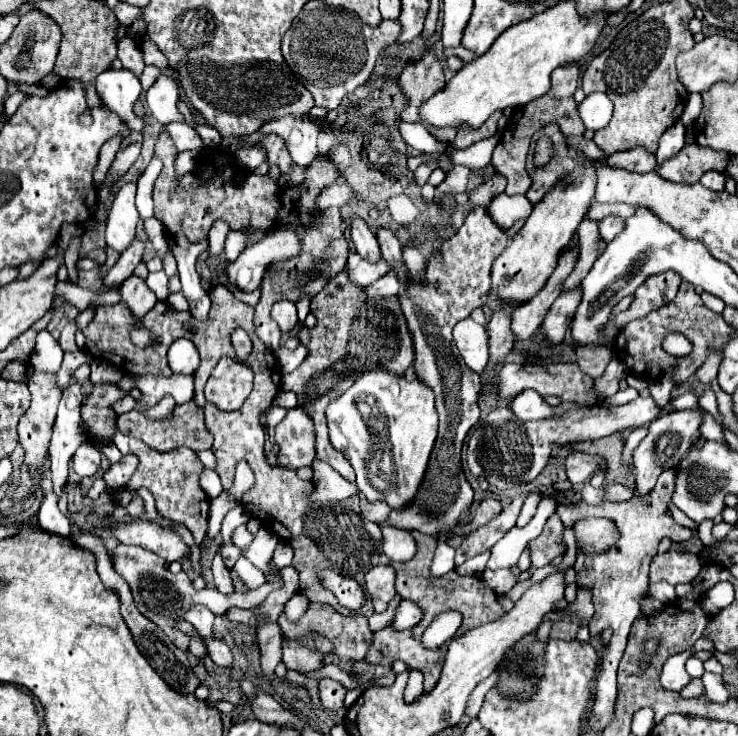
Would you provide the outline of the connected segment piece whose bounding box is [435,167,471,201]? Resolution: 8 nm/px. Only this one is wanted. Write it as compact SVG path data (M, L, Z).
M455 167L451 169L451 173L447 173L447 179L435 187L435 199L439 201L445 195L455 197L457 193L465 193L467 191L467 181L469 181L471 169L467 167Z

